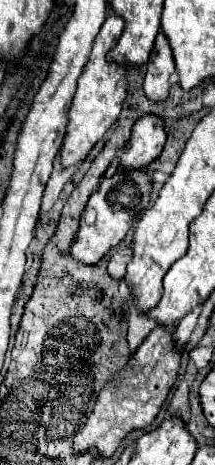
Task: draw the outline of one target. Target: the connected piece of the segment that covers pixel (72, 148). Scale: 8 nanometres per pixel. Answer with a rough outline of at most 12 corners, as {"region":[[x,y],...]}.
{"region":[[122,19],[94,39],[68,111],[60,165],[84,161],[122,111],[126,67],[108,63]]}

